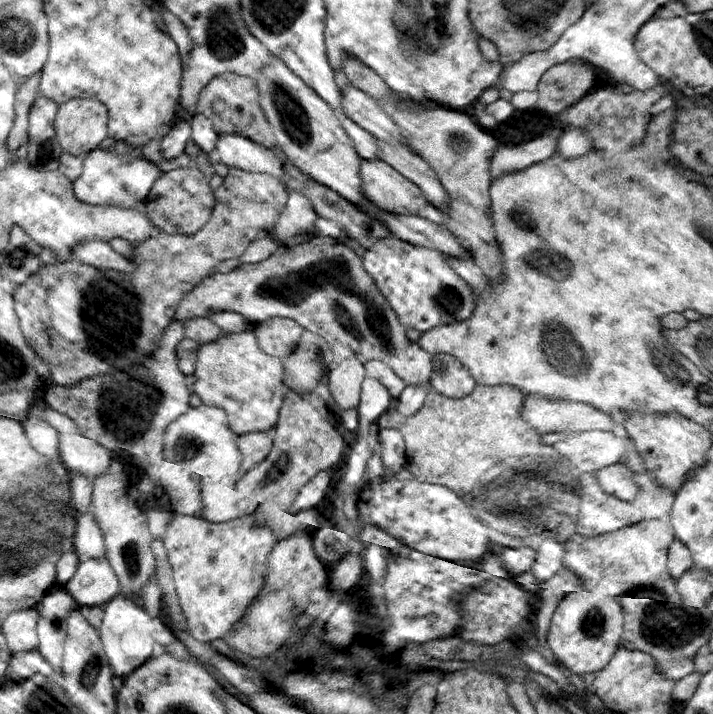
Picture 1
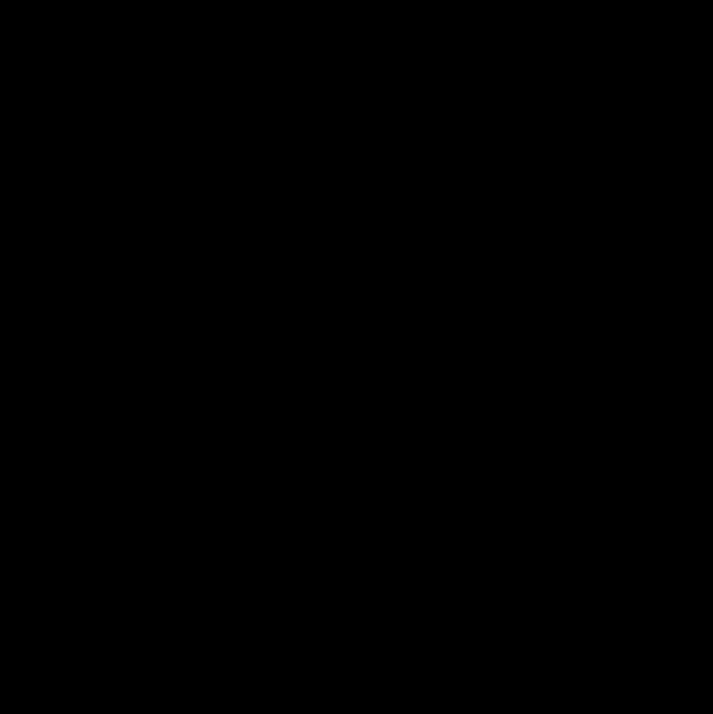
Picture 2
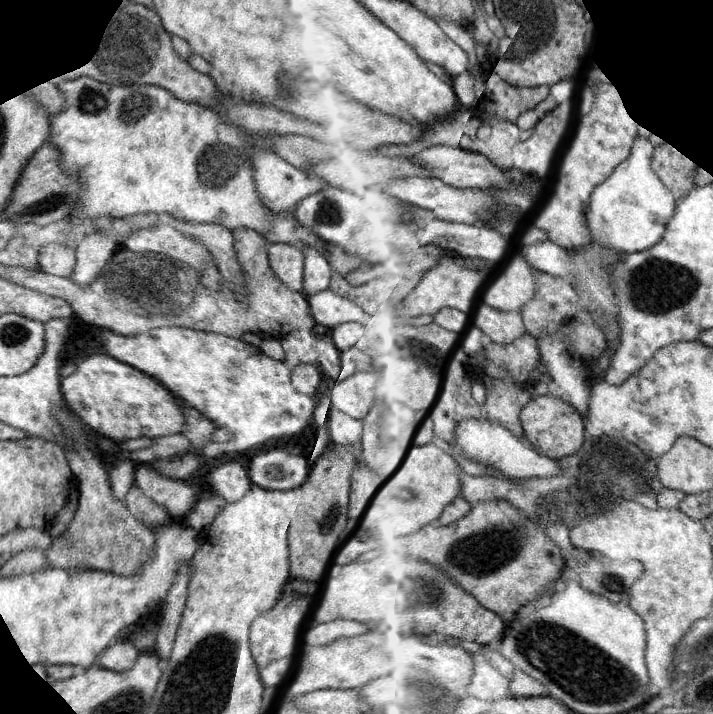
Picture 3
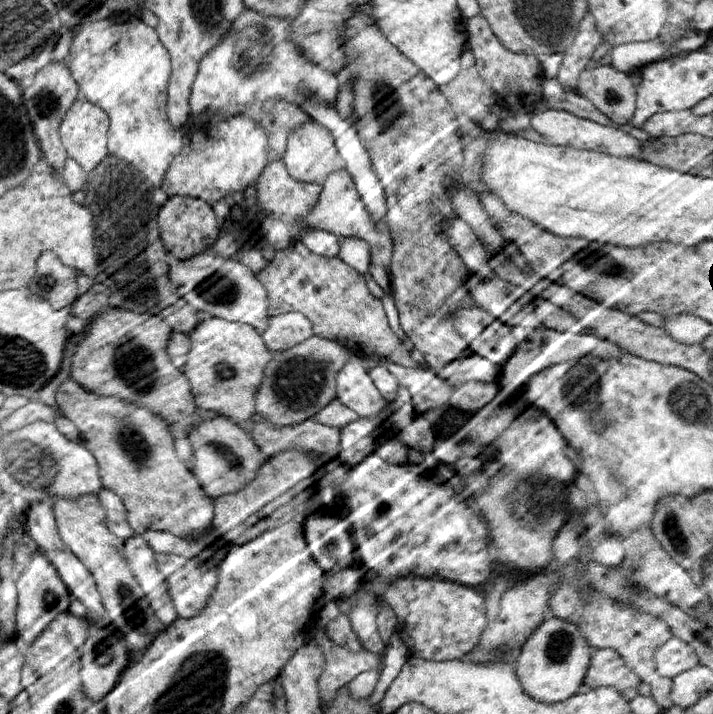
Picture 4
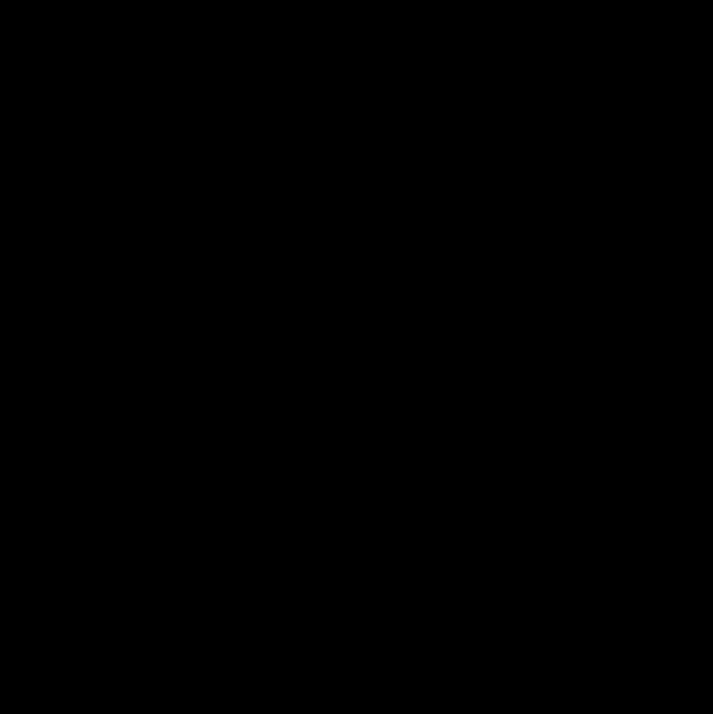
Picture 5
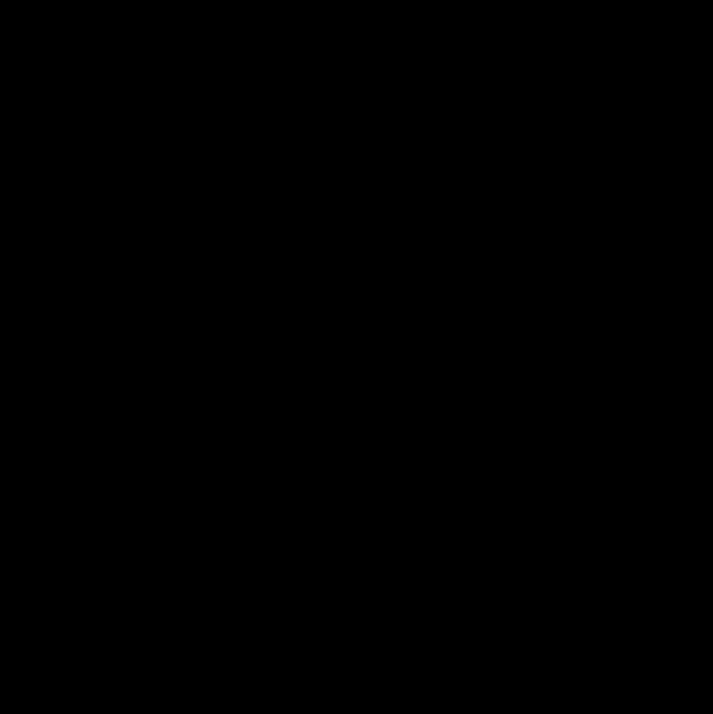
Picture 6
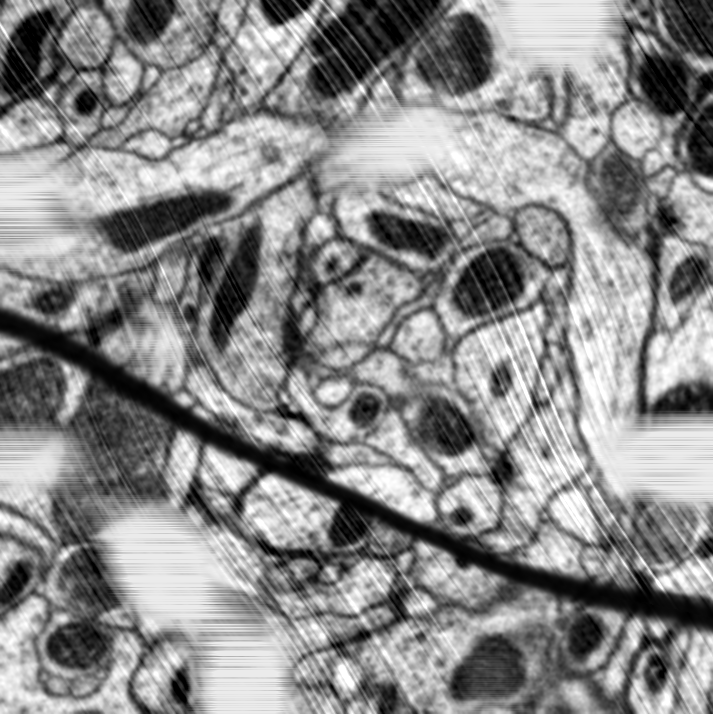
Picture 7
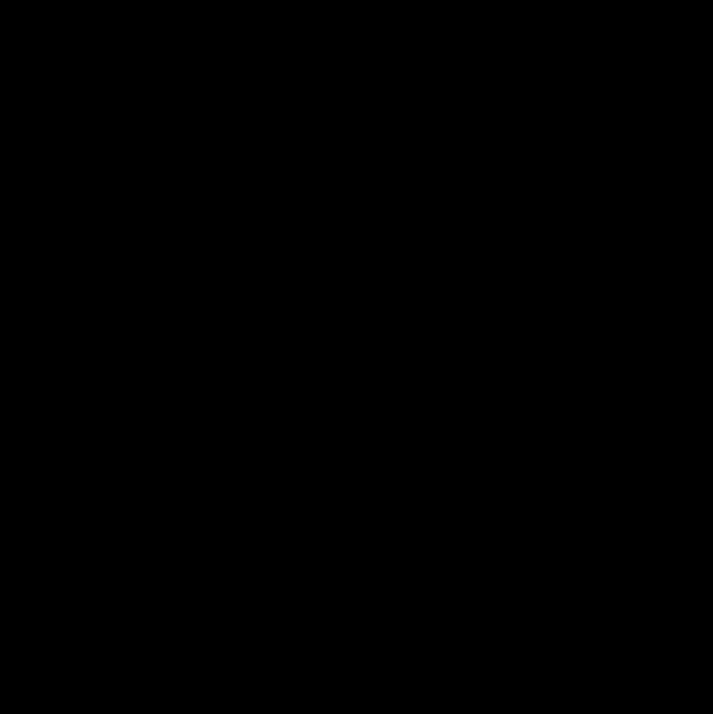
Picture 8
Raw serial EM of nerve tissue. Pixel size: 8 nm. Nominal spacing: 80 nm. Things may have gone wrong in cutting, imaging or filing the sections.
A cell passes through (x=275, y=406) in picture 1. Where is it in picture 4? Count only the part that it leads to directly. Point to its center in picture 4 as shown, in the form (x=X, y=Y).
(x=229, y=357)

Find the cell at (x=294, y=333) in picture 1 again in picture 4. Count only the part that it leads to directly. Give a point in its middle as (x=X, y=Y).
(x=289, y=330)

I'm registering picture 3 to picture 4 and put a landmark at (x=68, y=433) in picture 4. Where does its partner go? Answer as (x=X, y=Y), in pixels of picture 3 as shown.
(x=430, y=643)

